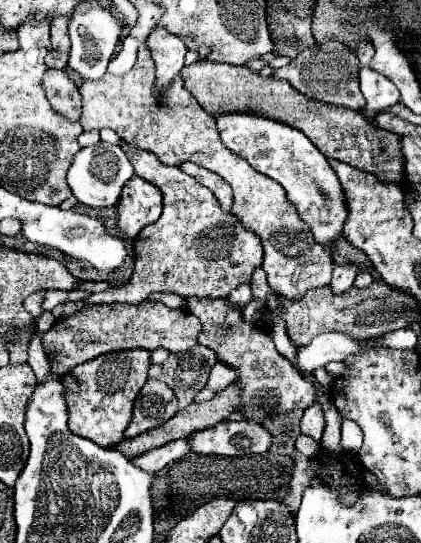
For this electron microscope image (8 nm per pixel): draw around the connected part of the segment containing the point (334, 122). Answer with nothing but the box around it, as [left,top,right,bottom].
[181,60,405,186]

